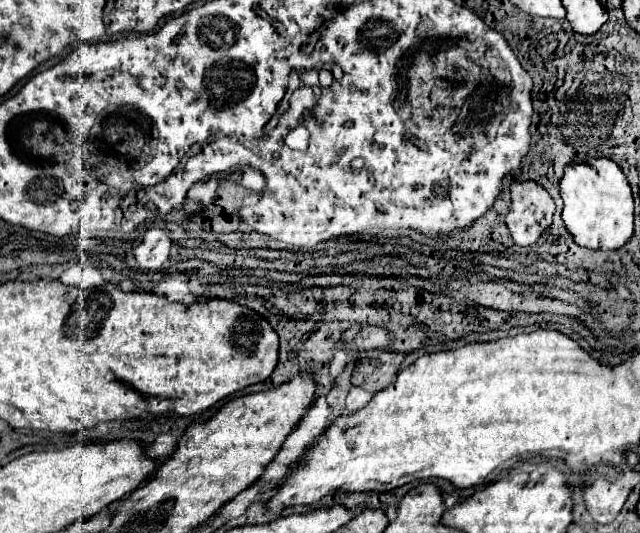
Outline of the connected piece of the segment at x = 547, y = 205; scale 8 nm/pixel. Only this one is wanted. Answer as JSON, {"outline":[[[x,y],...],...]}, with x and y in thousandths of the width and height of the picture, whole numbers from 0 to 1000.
{"outline":[[[800,341],[800,386],[791,405],[791,424],[809,462],[831,462],[847,435],[863,420],[866,375],[838,341]]]}

